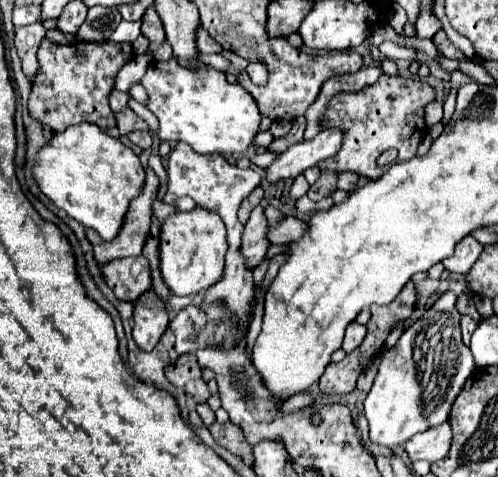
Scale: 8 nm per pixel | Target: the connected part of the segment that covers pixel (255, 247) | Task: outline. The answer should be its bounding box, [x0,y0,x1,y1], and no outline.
[241,205,269,269]

